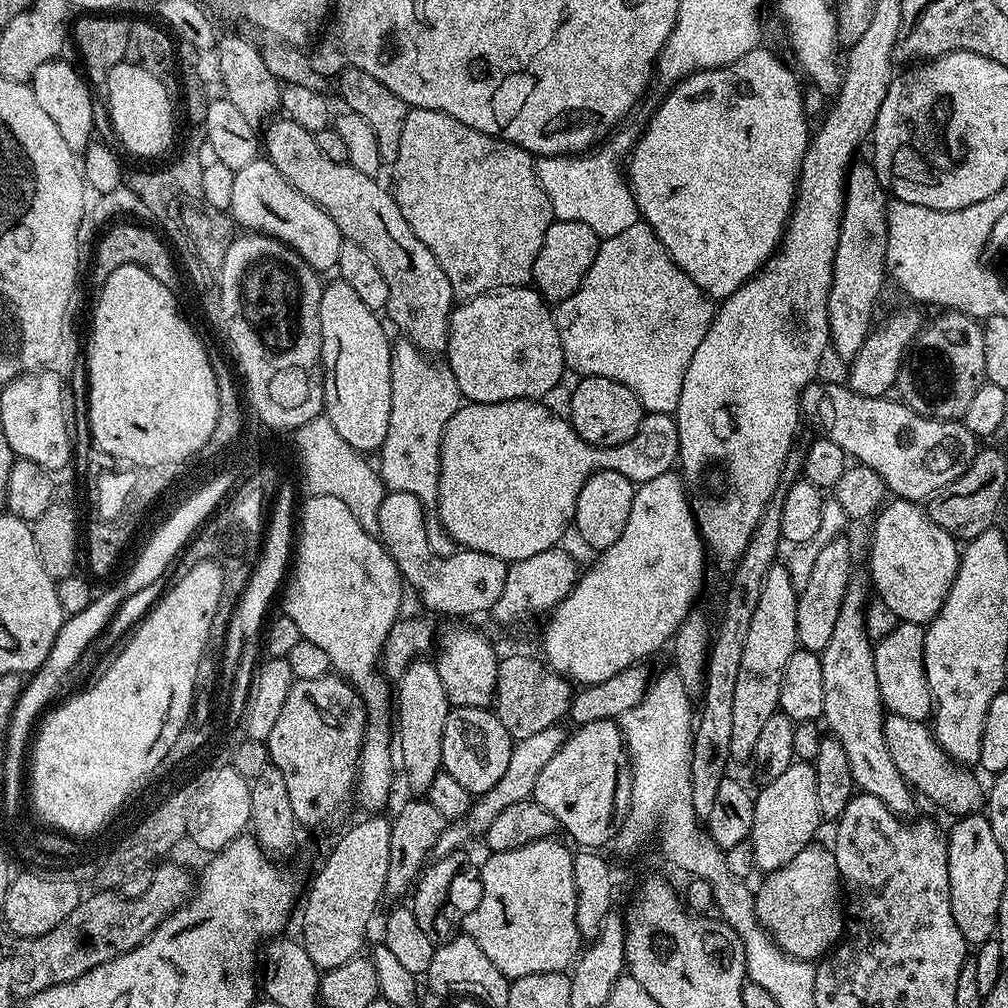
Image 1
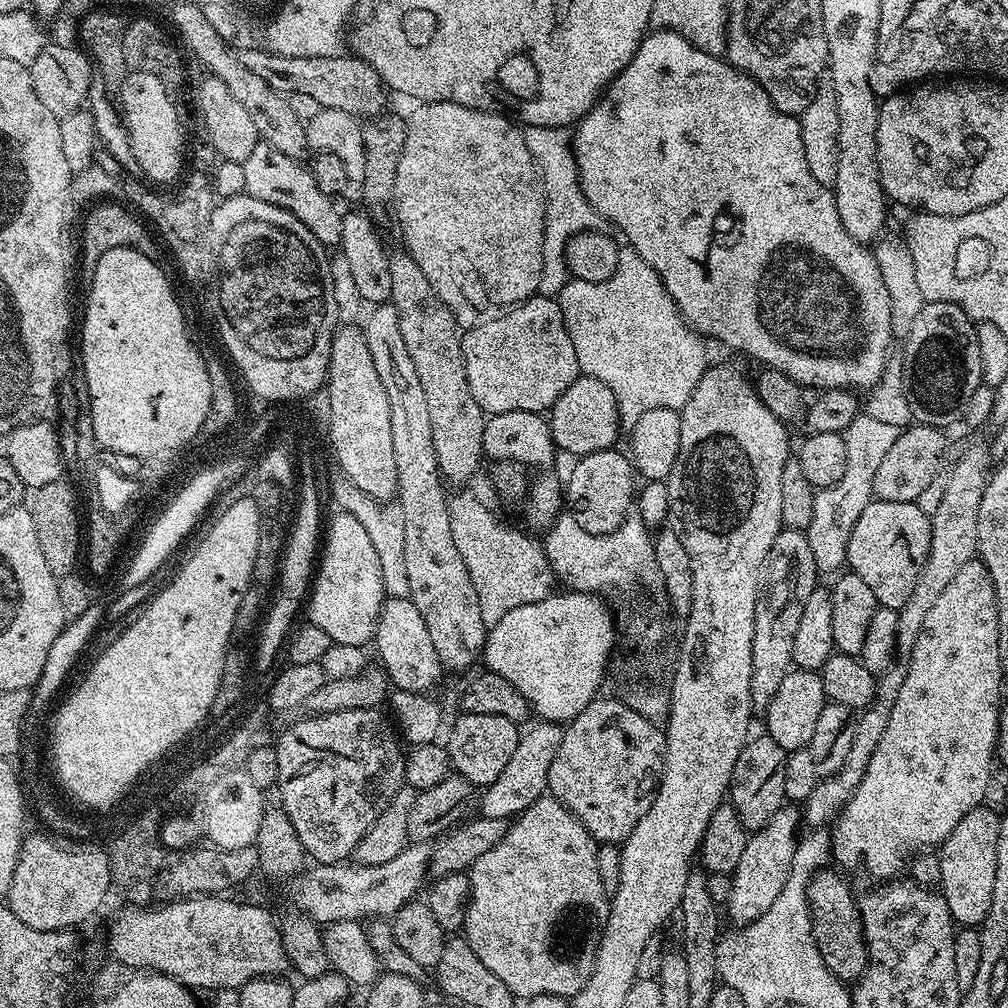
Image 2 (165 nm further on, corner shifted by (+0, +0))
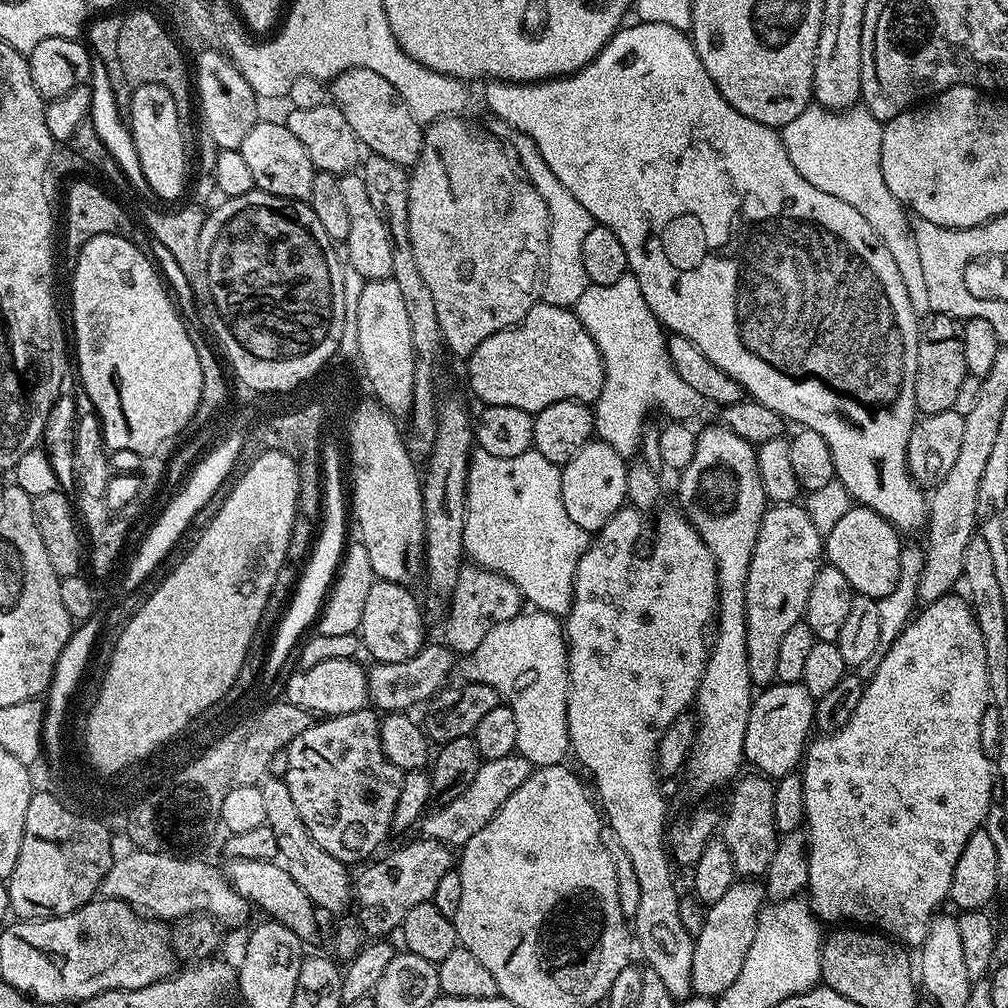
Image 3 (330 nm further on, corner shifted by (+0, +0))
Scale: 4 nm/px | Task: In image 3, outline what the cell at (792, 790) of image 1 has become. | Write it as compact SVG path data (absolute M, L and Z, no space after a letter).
M744 878L730 886L718 902L707 905L704 913L704 925L695 936L694 970L692 971L692 990L697 996L719 998L730 986L734 978L742 974L742 962L746 962L746 953L750 951L750 942L754 942L756 923L766 904L765 885L752 878Z

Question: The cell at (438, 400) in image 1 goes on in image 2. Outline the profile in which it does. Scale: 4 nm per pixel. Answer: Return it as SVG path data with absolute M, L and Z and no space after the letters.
M468 490L457 491L460 493L449 499L450 531L466 570L470 570L474 590L478 590L482 622L491 626L517 606L530 606L530 602L542 602L542 598L553 595L552 584L557 578L539 539L503 524L474 493L464 491Z

